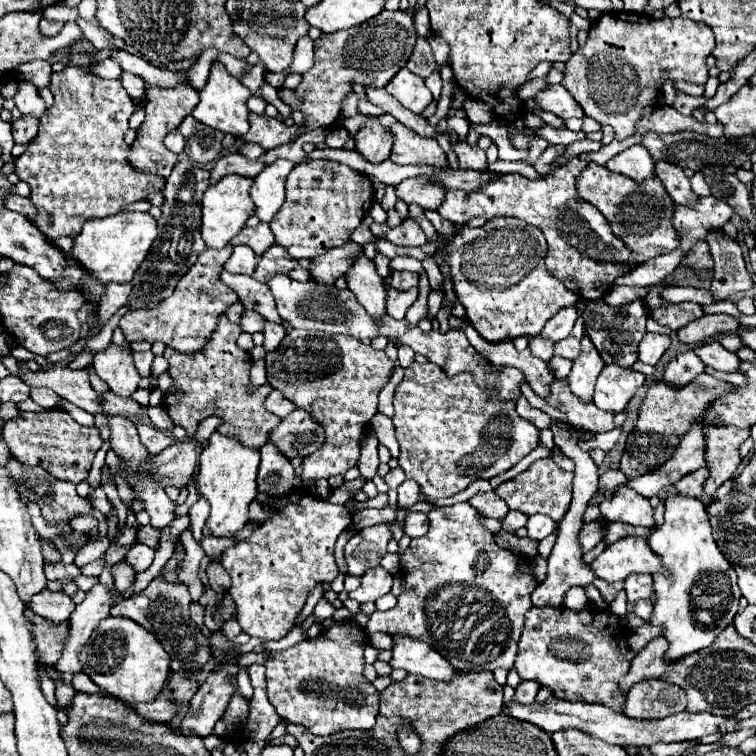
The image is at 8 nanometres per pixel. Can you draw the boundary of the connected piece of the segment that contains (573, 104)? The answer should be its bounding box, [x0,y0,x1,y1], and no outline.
[533,85,585,119]

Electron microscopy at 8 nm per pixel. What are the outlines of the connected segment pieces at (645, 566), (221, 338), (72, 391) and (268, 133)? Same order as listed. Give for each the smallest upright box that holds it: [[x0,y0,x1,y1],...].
[[589,535,661,581],[163,315,279,449],[19,361,101,413],[241,113,299,151]]

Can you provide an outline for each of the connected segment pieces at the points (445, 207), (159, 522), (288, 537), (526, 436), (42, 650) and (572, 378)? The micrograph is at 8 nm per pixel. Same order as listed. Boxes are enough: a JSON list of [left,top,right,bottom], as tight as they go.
[[437,159,629,301],[135,483,175,531],[221,489,353,641],[395,363,539,499],[25,609,69,665],[567,335,605,403]]

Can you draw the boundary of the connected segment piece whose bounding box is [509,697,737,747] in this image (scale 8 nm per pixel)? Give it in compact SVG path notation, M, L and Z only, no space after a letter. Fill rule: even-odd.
M549 697L549 701L545 705L539 703L531 703L531 705L517 705L511 701L509 707L511 717L521 719L521 721L529 721L537 727L541 727L547 733L559 731L559 729L569 729L569 727L577 727L581 731L589 731L589 735L603 739L607 743L615 743L621 747L627 745L655 745L655 743L679 743L679 741L689 741L689 739L699 739L711 733L733 733L737 731L737 721L729 719L729 717L719 717L713 713L677 713L673 717L665 717L659 721L635 721L629 719L627 715L623 715L621 711L613 711L611 707L599 705L599 703L565 703L563 699L557 701L553 697Z

